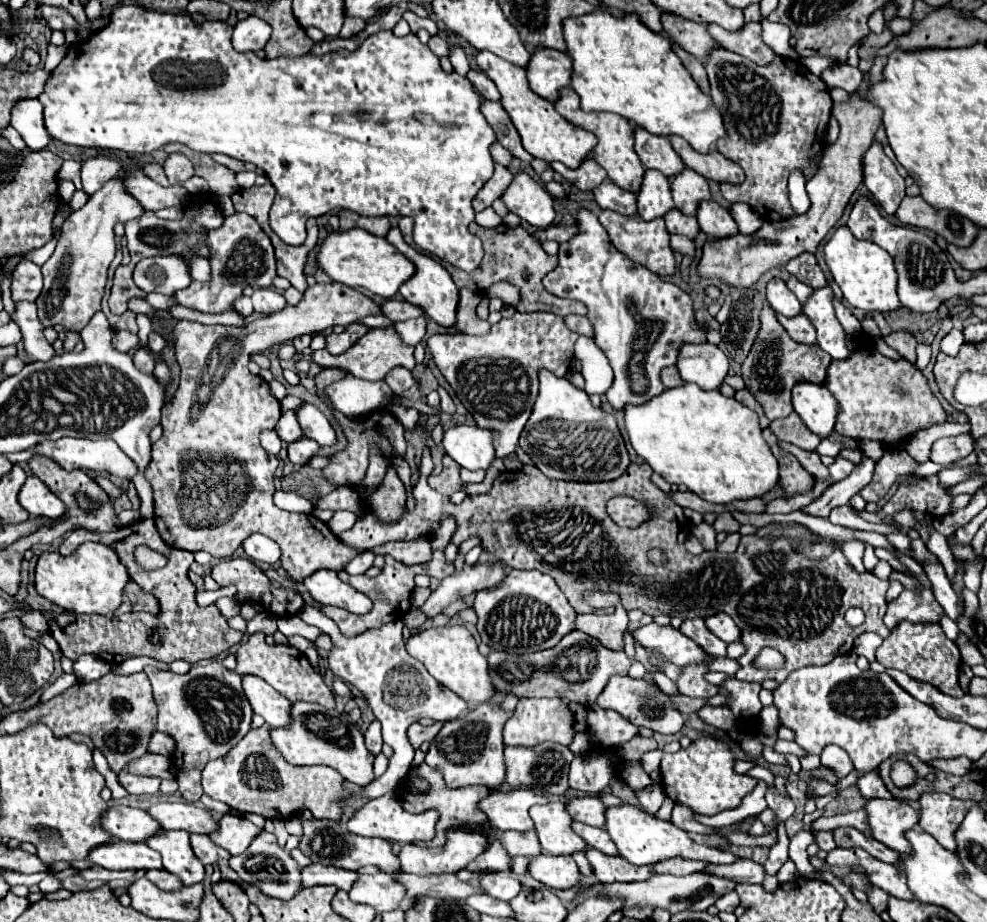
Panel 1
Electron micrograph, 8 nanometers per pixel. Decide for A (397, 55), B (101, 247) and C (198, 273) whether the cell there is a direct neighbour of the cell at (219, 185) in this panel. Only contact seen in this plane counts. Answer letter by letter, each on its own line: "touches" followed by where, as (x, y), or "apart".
A: touches (186, 146)
B: apart
C: apart

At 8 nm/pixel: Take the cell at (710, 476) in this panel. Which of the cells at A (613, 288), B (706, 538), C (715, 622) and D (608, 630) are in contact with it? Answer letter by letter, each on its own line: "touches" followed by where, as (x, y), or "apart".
A: touches (643, 403)
B: apart
C: apart
D: apart

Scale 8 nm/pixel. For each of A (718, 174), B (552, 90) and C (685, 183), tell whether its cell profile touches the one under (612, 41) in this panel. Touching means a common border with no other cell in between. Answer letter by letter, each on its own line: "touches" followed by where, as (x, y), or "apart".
A: touches (691, 146)
B: touches (572, 67)
C: apart

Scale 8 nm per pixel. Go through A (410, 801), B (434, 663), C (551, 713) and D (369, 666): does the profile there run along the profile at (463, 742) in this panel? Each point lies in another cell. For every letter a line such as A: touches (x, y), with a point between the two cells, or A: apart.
A: touches (455, 787)
B: touches (480, 703)
C: touches (504, 727)
D: touches (459, 716)

